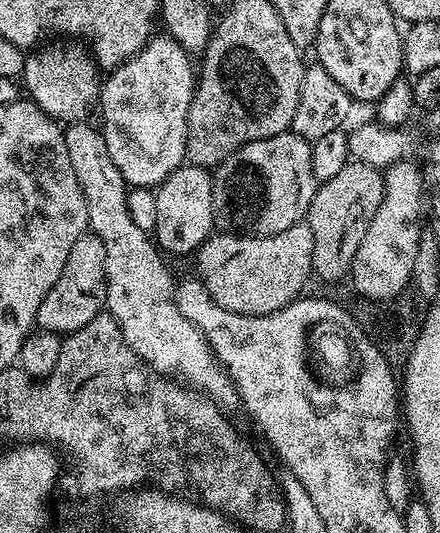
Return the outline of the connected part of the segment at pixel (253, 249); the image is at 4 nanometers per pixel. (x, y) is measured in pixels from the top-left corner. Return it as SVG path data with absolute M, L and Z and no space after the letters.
M306 223L268 237L219 231L204 241L193 260L199 268L197 280L217 307L250 317L269 315L296 300L306 290L307 280L312 280L313 231Z

